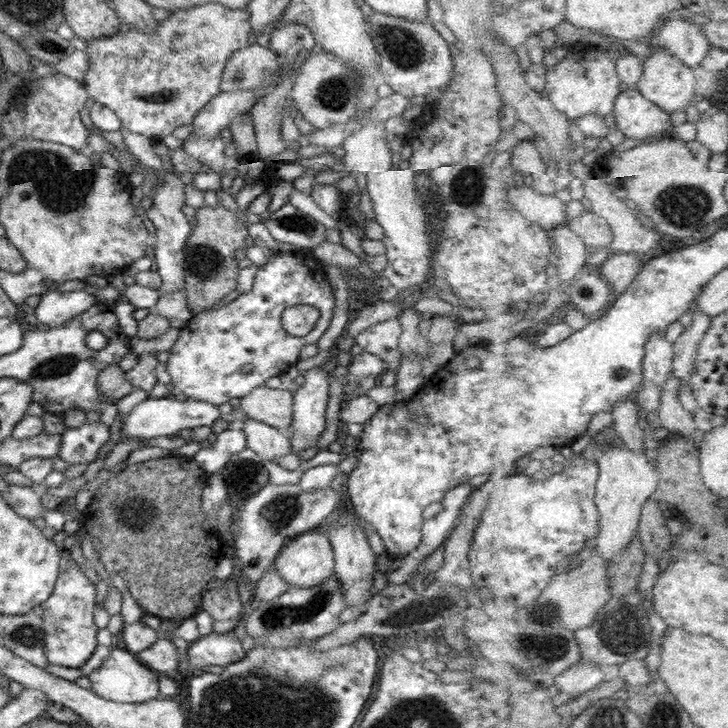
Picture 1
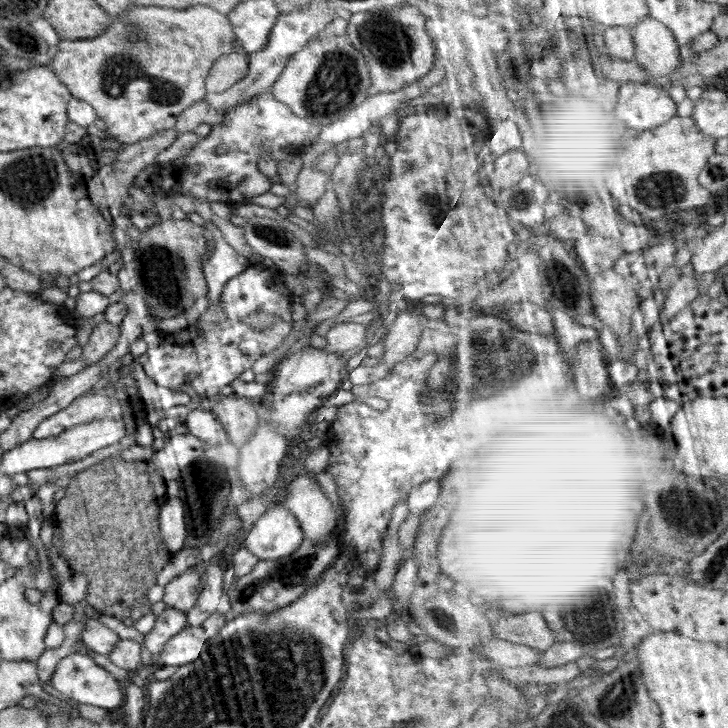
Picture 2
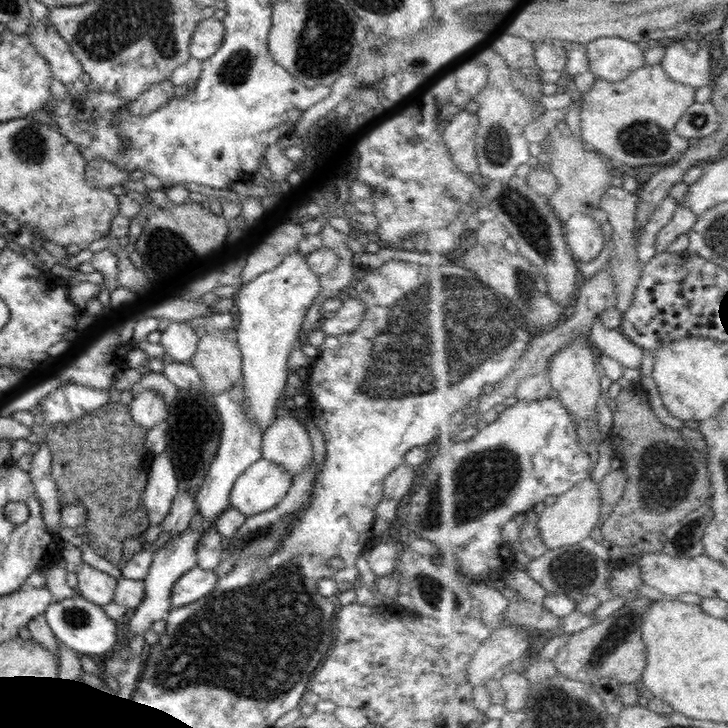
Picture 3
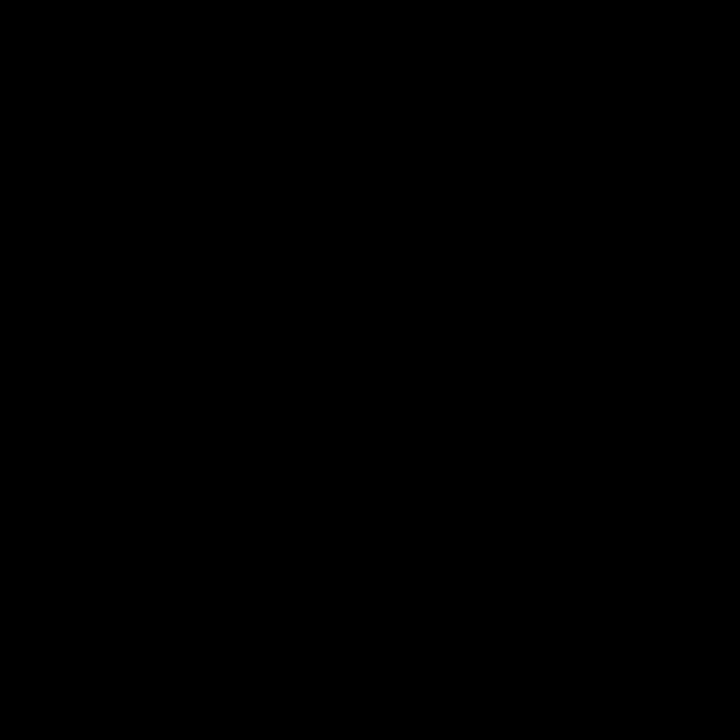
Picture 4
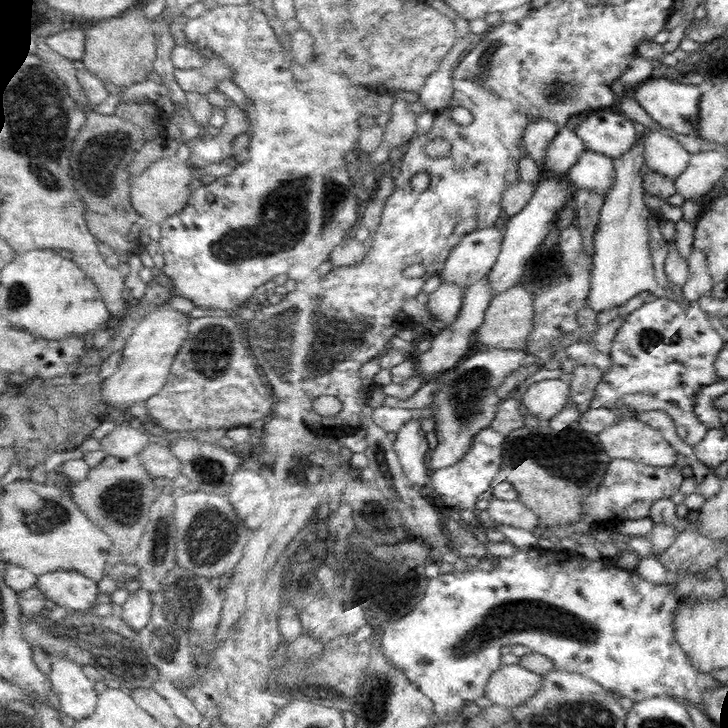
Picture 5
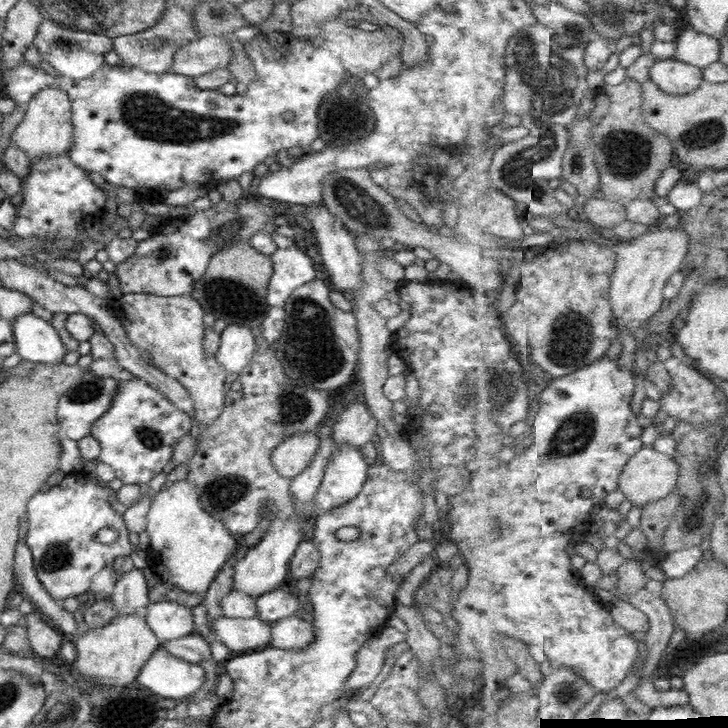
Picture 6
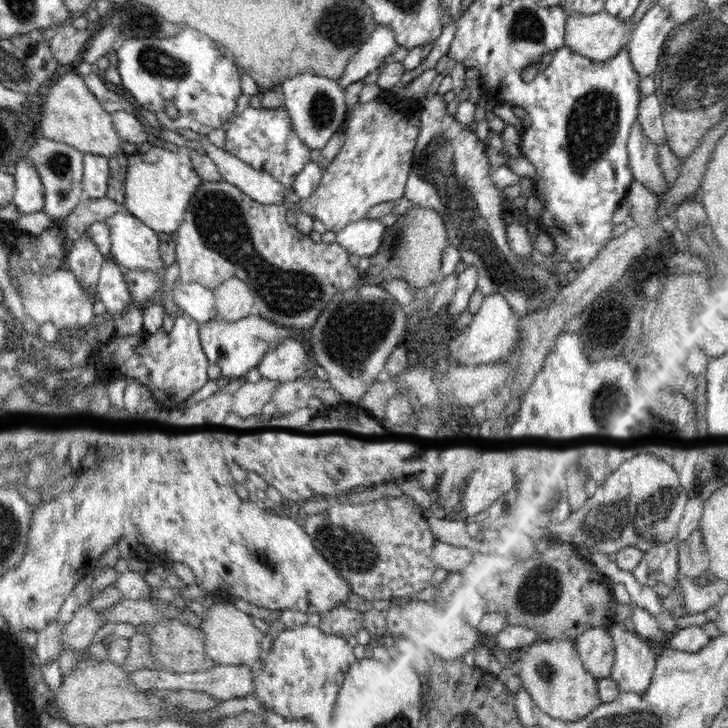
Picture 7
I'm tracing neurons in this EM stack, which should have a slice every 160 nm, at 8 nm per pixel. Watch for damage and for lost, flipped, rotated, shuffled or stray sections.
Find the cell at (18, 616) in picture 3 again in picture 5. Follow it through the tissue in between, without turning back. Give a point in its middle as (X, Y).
(705, 169)

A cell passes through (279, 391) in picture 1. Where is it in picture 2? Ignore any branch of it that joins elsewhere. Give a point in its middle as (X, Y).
(239, 416)

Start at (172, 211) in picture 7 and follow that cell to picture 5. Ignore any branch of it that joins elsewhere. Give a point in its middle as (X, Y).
(622, 267)

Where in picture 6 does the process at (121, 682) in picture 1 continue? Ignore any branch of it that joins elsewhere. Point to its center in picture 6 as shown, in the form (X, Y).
(162, 673)

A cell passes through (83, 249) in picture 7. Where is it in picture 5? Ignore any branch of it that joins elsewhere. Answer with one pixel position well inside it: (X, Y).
(603, 130)

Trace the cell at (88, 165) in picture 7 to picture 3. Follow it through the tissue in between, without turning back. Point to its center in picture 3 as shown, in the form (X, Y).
(97, 588)

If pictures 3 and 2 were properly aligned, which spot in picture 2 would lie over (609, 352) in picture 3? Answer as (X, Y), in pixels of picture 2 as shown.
(630, 396)

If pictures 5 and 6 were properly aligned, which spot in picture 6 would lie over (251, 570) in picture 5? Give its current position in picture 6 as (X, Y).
(484, 145)

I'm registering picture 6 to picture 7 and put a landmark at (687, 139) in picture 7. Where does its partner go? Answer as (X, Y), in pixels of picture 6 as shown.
(160, 13)

